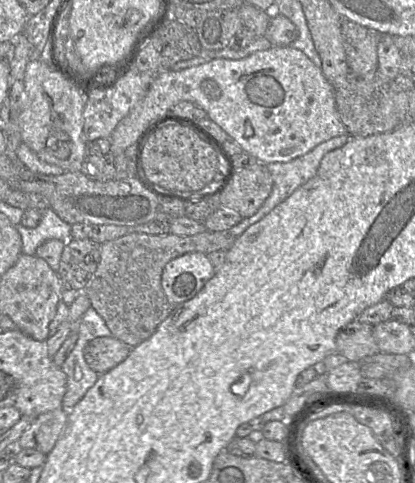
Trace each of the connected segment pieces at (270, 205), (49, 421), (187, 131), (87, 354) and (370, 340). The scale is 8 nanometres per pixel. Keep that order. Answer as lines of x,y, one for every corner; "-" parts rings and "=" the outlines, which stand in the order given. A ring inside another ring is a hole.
347,133
331,138
320,143
307,154
287,163
266,164
273,178
273,189
270,196
254,215
243,218
229,231
222,232
229,232
234,237
239,237
288,198
298,187
314,177
324,155
345,145
350,137
=
60,408
37,416
18,439
20,446
49,454
65,429
67,415
=
167,122
147,140
142,151
146,178
170,192
196,192
211,183
218,171
218,152
190,127
=
95,337
84,347
84,359
88,366
98,374
103,374
123,362
132,347
111,337
=
357,320
346,325
336,337
336,352
345,360
353,362
379,352
373,326

